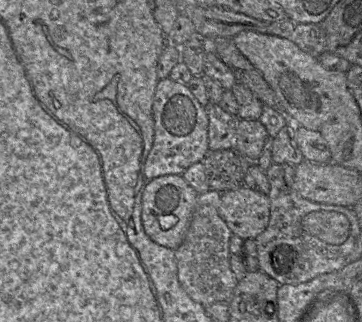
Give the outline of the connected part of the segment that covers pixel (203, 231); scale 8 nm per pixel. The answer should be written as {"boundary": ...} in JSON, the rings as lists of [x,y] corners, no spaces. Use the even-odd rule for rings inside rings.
{"boundary":[[[215,190],[197,195],[196,207],[189,228],[182,244],[175,250],[178,280],[188,296],[202,306],[216,302],[229,302],[238,282],[230,267],[229,242],[233,233],[219,215],[220,196],[221,193]]]}

